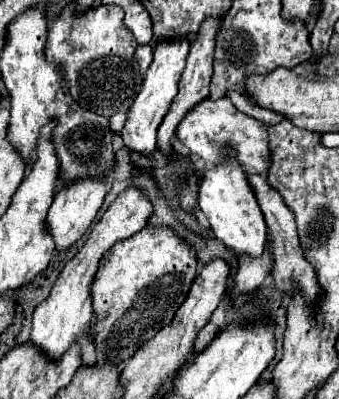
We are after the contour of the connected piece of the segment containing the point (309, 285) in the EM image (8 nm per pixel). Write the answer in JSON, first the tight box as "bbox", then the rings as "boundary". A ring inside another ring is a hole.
{"bbox":[247,174,321,304],"boundary":[[[247,174],[253,190],[255,190],[255,196],[257,196],[257,202],[265,214],[265,222],[267,222],[267,230],[269,230],[269,238],[271,238],[271,244],[273,244],[273,270],[271,270],[271,276],[273,276],[273,282],[275,286],[279,286],[281,290],[285,290],[287,294],[291,294],[293,290],[293,284],[297,284],[301,288],[301,292],[305,294],[305,298],[313,304],[315,298],[321,294],[321,288],[317,284],[317,276],[315,276],[315,270],[313,266],[305,260],[305,254],[299,246],[299,236],[297,236],[297,226],[295,226],[295,216],[293,212],[287,208],[287,204],[283,202],[283,198],[279,196],[279,192],[275,188],[271,188],[267,184],[267,178],[263,174]]]}

